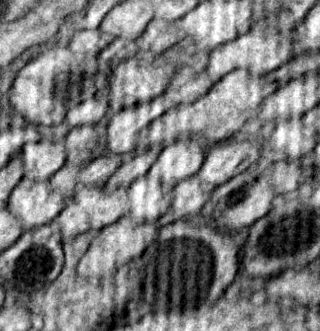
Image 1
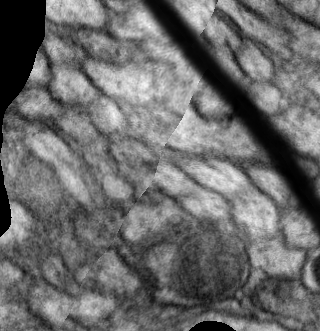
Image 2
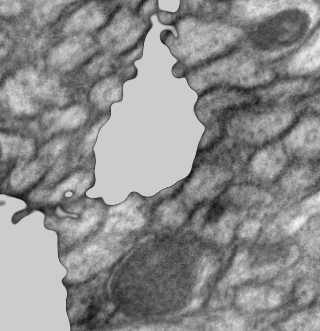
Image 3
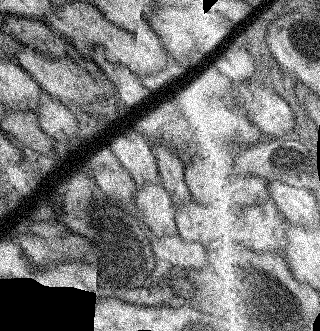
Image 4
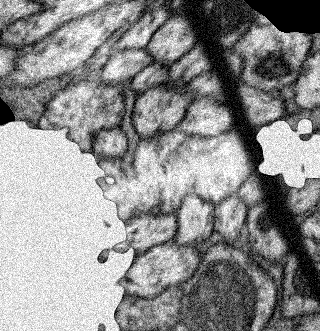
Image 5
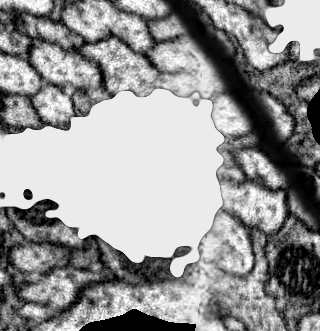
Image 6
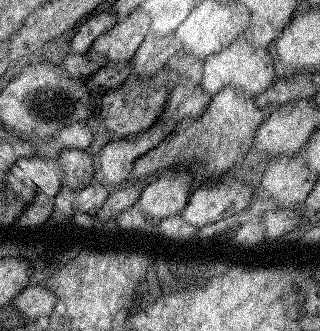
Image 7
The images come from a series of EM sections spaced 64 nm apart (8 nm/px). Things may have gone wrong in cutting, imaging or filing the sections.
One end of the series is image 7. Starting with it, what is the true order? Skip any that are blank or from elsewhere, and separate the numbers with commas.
7, 1, 5, 6, 3, 2, 4

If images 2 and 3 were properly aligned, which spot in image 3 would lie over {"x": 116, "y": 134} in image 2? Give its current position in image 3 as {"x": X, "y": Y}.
{"x": 251, "y": 185}

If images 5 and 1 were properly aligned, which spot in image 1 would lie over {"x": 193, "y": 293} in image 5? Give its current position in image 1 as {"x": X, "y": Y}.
{"x": 144, "y": 268}

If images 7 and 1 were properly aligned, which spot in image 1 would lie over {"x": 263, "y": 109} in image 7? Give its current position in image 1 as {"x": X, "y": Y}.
{"x": 279, "y": 80}

